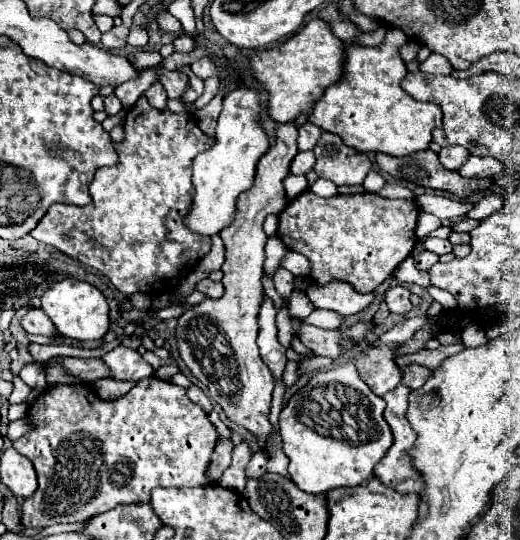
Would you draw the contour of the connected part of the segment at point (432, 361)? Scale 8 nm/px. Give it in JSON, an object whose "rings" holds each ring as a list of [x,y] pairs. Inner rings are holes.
{"rings":[[[452,344],[452,346],[440,346],[436,350],[420,350],[414,352],[412,356],[398,356],[394,362],[398,368],[406,368],[406,364],[420,364],[424,368],[438,368],[442,364],[442,360],[446,360],[452,354],[458,354],[460,350],[464,350],[462,344]]]}

